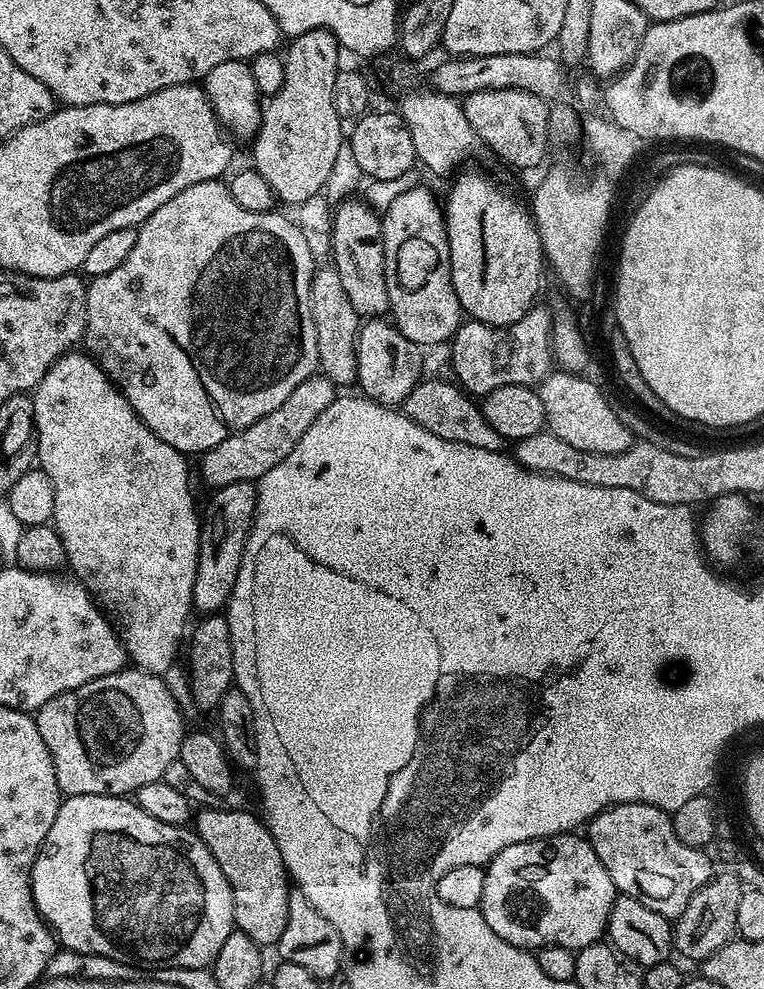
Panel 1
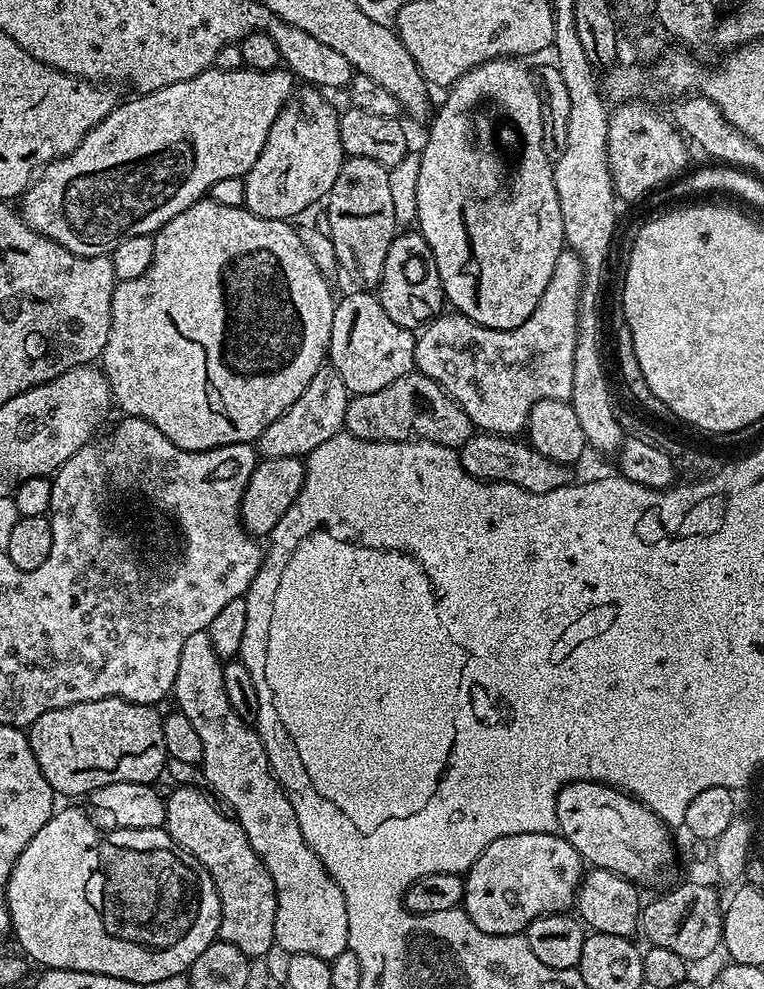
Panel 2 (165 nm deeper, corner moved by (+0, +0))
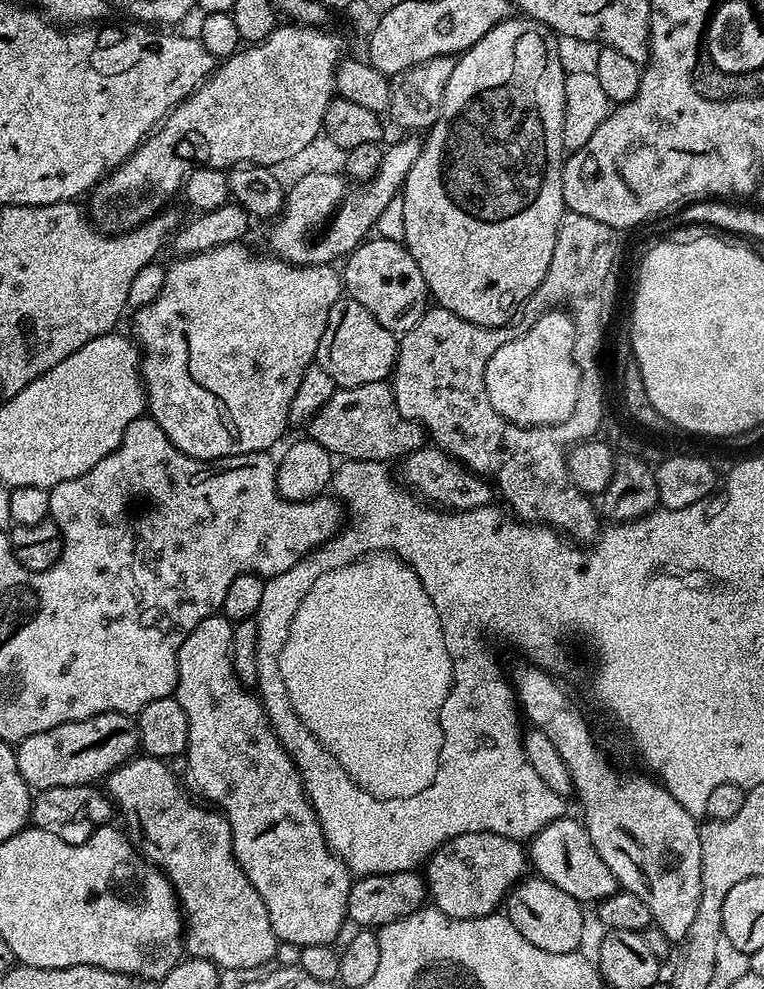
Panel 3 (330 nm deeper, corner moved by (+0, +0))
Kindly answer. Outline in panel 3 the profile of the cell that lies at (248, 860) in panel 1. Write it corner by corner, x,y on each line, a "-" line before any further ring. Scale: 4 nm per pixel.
147,754
137,755
114,769
106,777
107,795
113,805
129,812
136,819
144,840
148,843
147,859
159,868
176,889
184,918
184,947
191,959
214,962
217,968
233,973
277,959
278,941
270,926
270,914
266,914
266,902
254,890
250,878
238,866
232,849
232,831
228,819
211,807
199,808
186,793
180,789
177,773
165,761

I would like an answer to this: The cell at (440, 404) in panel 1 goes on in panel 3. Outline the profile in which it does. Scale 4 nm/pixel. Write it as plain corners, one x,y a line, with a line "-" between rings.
382,380
366,386
337,389
311,417
306,431
309,439
344,460
399,461
426,444
424,429
414,421
404,419
392,399
391,383

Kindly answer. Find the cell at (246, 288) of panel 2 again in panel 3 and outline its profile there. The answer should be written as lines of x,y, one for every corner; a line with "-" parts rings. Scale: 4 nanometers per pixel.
240,242
222,244
205,252
193,252
190,256
173,259
173,264
167,265
166,282
162,282
162,292
158,294
158,298
134,312
136,321
132,324
131,335
140,350
140,379
144,381
147,415
162,430
162,434
166,434
166,438
170,438
170,442
178,450
182,450
182,454
199,460
221,460
238,454
268,452
283,438
284,428
289,427
288,415
294,394
298,390
298,382
302,382
302,374
313,367
315,360
312,359
319,348
321,351
322,341
333,319
332,307
341,303
342,276
337,269
335,272
332,264
289,264
287,260
271,254
259,256
258,253
243,248
244,246

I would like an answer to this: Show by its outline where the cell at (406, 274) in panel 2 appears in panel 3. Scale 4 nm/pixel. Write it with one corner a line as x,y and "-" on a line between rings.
381,238
365,239
363,244
348,253
343,264
342,284
347,295
349,292
355,303
366,306
386,330
403,334
423,318
430,304
430,293
422,278
422,270
418,270
418,262
414,262
403,243

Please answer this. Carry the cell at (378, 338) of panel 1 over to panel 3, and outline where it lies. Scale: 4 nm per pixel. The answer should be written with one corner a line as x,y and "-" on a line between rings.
355,302
346,304
343,305
344,313
341,314
340,321
339,316
335,321
326,344
326,352
328,348
326,367
332,381
336,383
337,389
366,386
379,380
387,381
396,366
397,333
386,330
386,326
382,326
382,322
378,322
378,318
374,318
374,314
366,310
366,306

